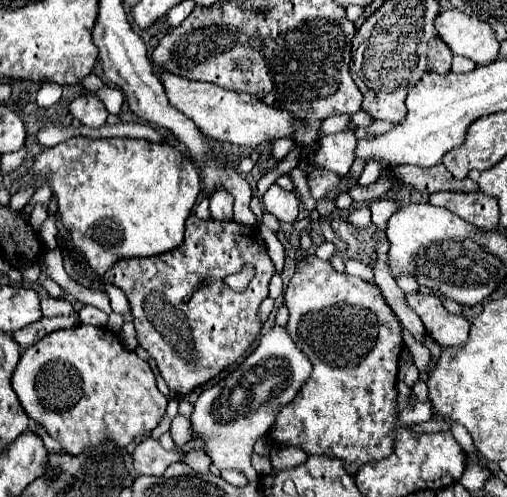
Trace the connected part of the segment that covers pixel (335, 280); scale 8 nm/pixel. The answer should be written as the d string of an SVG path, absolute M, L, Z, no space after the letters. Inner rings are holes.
M307 255L297 263L297 271L285 291L285 305L289 309L287 331L313 363L313 371L293 401L277 415L267 431L267 441L279 447L299 447L307 455L337 457L343 461L345 471L355 477L361 465L393 453L393 429L397 427L399 415L395 383L399 355L403 351L399 319L385 303L377 285L369 285L347 273L337 273L329 261L321 261L315 255Z

